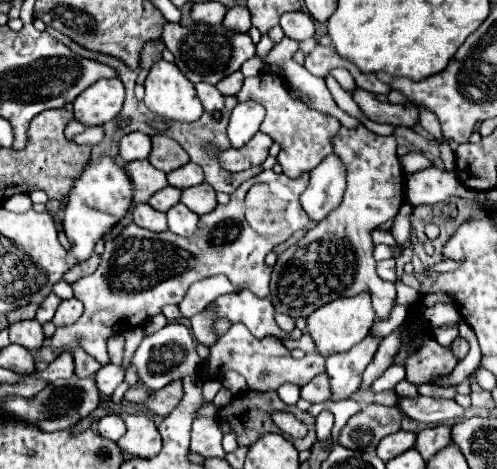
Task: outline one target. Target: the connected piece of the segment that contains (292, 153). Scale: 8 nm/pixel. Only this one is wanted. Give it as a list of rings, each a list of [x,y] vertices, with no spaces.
[[[262,72],[258,76],[246,78],[242,90],[238,92],[238,102],[248,100],[254,100],[266,108],[266,118],[260,126],[260,132],[282,144],[278,164],[284,168],[284,174],[288,178],[300,178],[302,174],[314,170],[332,152],[332,138],[338,132],[340,122],[334,116],[326,116],[292,98],[288,84],[280,76]]]

